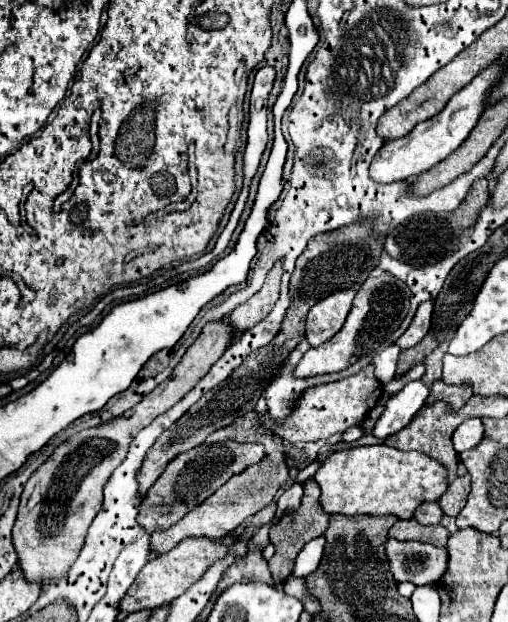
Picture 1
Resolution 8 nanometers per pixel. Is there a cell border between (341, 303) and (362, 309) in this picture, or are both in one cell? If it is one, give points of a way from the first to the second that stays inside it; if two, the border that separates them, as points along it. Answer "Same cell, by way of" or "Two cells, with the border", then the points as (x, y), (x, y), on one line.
Two cells, with the border (312, 348), (322, 345), (341, 330), (351, 312), (357, 290)

